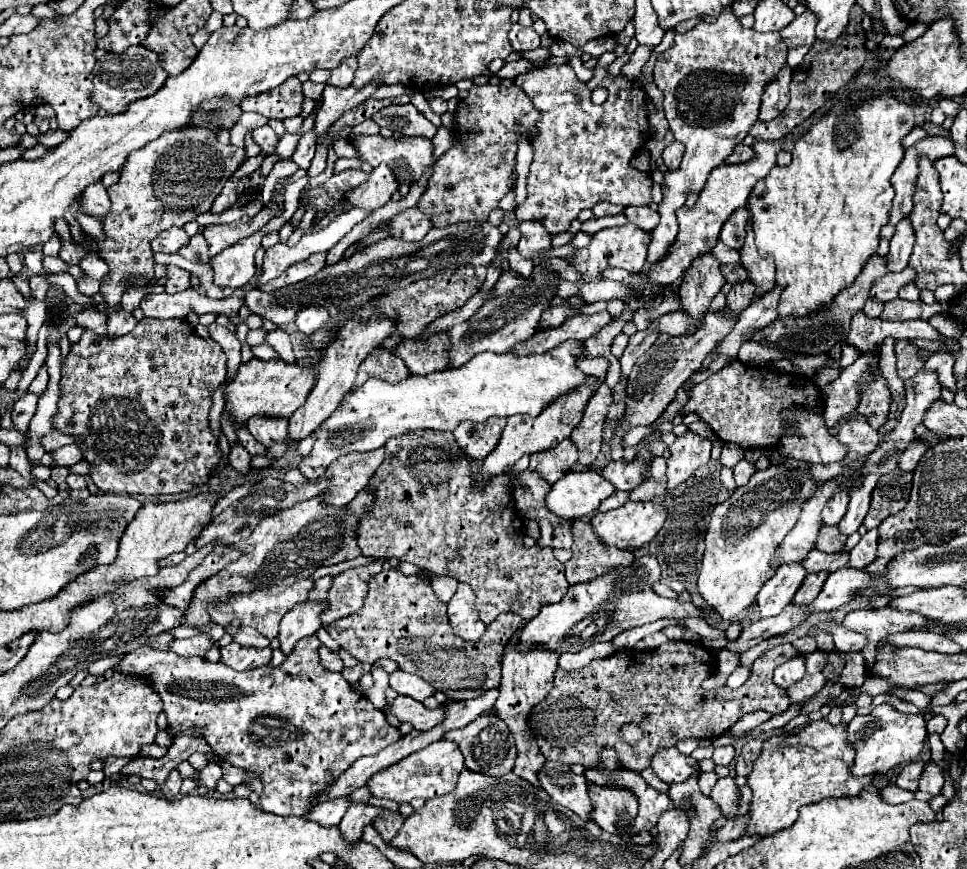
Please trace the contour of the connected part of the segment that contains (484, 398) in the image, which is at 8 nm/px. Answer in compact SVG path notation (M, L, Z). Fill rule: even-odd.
M579 341L577 343L561 343L553 351L541 353L541 355L525 355L525 357L515 357L509 353L503 355L493 355L493 353L479 353L475 355L469 363L457 367L457 369L447 369L447 371L435 371L429 375L409 375L407 379L399 383L387 383L385 379L371 377L367 379L361 387L353 389L341 399L341 405L333 411L333 415L323 421L315 429L315 445L313 451L305 457L305 461L299 463L299 471L309 477L317 479L325 475L327 467L341 455L349 455L353 451L373 451L379 449L387 443L391 437L401 437L409 431L417 429L433 429L433 431L453 431L461 421L475 421L475 423L485 423L489 417L511 417L517 413L525 415L539 415L557 395L563 395L565 391L573 391L573 387L593 387L595 379L589 379L577 369L577 355L581 355Z

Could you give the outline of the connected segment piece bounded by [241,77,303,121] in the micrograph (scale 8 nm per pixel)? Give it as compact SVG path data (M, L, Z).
M297 77L287 79L281 83L281 87L275 87L273 91L267 91L263 95L247 97L241 103L243 111L255 111L265 115L267 119L287 119L295 117L301 113L301 103L303 103L303 91L301 91L301 81Z

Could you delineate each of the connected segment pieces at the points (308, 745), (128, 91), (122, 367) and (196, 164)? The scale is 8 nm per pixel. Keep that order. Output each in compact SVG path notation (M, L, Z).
M311 635L295 645L293 655L289 655L283 665L239 673L223 663L207 663L201 657L187 659L167 651L153 651L143 645L123 655L113 671L149 679L151 689L157 691L163 701L163 711L167 713L173 735L187 729L199 729L221 761L261 773L263 811L277 815L305 815L311 809L311 797L325 791L329 783L351 767L351 763L363 755L375 755L403 737L397 727L387 723L383 711L375 709L361 693L357 693L341 673L333 673L321 665L319 647L321 643L317 635Z
M137 45L137 47L129 47L123 53L105 53L101 59L97 59L95 69L93 69L93 83L95 83L95 95L93 99L107 111L107 113L125 113L127 105L137 101L137 99L145 99L149 95L155 95L163 85L165 79L169 77L163 67L161 61L157 59L157 53Z
M149 319L137 323L137 327L121 337L99 337L93 331L85 331L81 335L81 341L71 347L67 359L63 361L61 369L61 395L59 395L58 410L53 417L53 427L65 435L73 435L77 441L81 441L81 447L85 447L85 461L93 465L91 479L101 491L121 493L121 495L175 495L175 493L187 493L195 487L207 483L209 475L219 469L223 463L223 451L219 449L217 437L211 433L209 427L209 409L211 409L211 395L213 391L225 381L225 353L221 351L221 345L213 339L203 339L195 333L195 329L185 319Z
M177 129L163 133L159 139L147 143L143 149L133 151L129 159L123 165L121 179L109 187L109 199L111 209L99 217L105 239L95 239L99 257L109 265L109 273L99 281L103 295L103 301L107 307L121 305L121 295L131 287L149 287L153 275L155 275L155 259L151 241L169 227L183 227L185 223L193 221L199 213L205 213L211 209L213 201L221 193L225 181L233 175L233 171L239 167L241 159L245 155L245 149L239 147L223 147L215 135L207 129Z

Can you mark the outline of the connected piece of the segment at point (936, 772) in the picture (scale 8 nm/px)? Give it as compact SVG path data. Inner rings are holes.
M929 763L923 769L923 775L919 779L919 791L927 791L927 793L933 793L933 795L939 795L941 789L943 789L943 783L945 783L945 777L943 777L941 767L937 763Z

